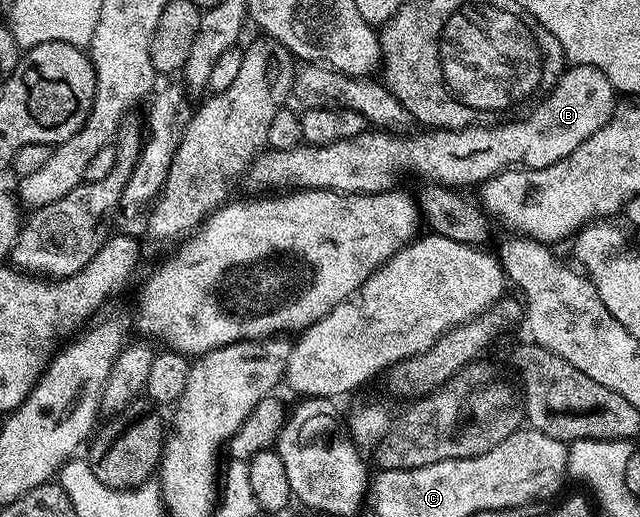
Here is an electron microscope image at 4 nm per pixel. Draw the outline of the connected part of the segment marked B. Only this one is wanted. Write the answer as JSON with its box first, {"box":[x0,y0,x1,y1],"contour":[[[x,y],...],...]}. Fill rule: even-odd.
{"box":[244,64,616,192],"contour":[[[570,64],[563,71],[552,91],[545,93],[542,105],[527,120],[514,118],[511,124],[499,122],[493,126],[471,126],[469,128],[440,128],[437,130],[418,130],[415,136],[395,134],[390,130],[367,130],[356,138],[341,140],[328,146],[315,148],[313,144],[301,143],[298,147],[286,150],[266,150],[254,157],[244,180],[254,188],[266,190],[305,190],[307,188],[326,188],[329,192],[384,192],[395,187],[398,176],[411,172],[414,176],[424,177],[427,181],[437,182],[455,190],[466,190],[469,184],[481,186],[498,172],[511,166],[524,168],[543,168],[568,158],[580,142],[588,142],[596,130],[610,121],[616,107],[616,93],[612,82],[596,66]]]}

